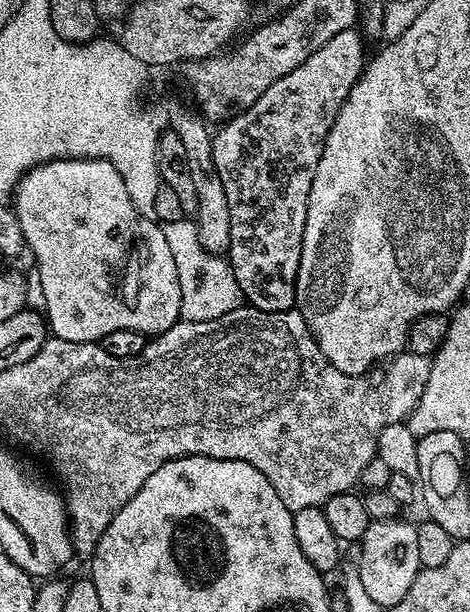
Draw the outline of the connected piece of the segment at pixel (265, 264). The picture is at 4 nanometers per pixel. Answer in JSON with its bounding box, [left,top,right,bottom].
[212,29,368,311]

